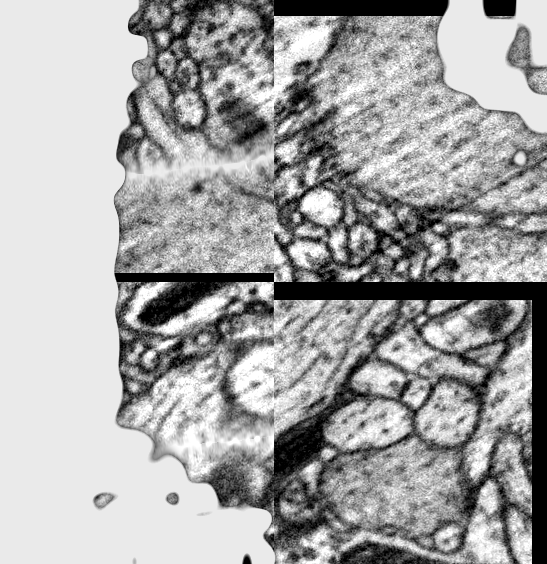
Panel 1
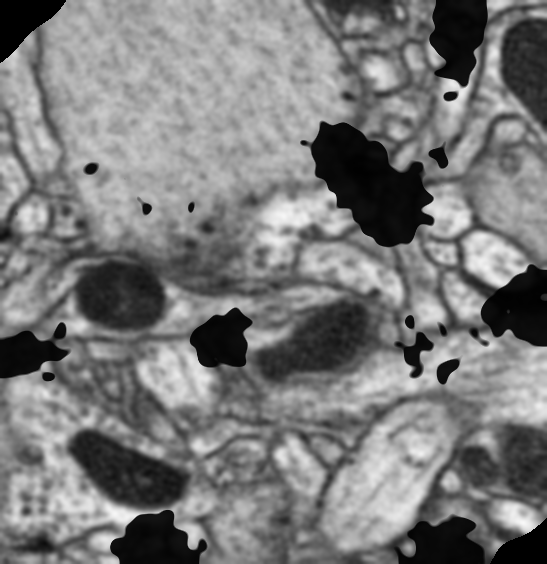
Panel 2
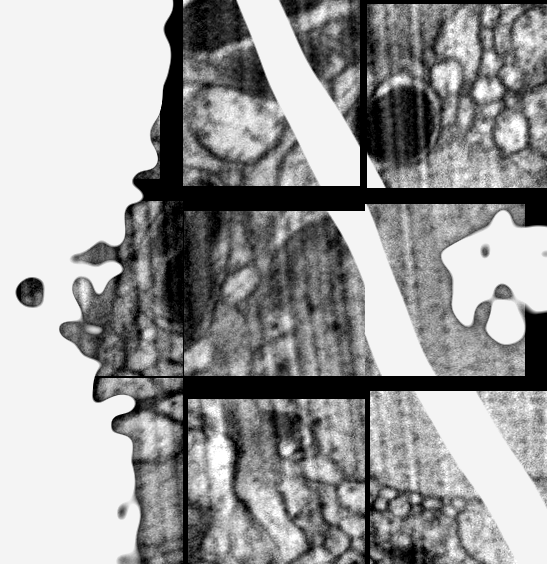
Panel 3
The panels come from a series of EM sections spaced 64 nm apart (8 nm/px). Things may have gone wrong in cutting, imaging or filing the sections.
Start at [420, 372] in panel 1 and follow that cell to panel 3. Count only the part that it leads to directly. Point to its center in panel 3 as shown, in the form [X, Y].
[140, 341]

